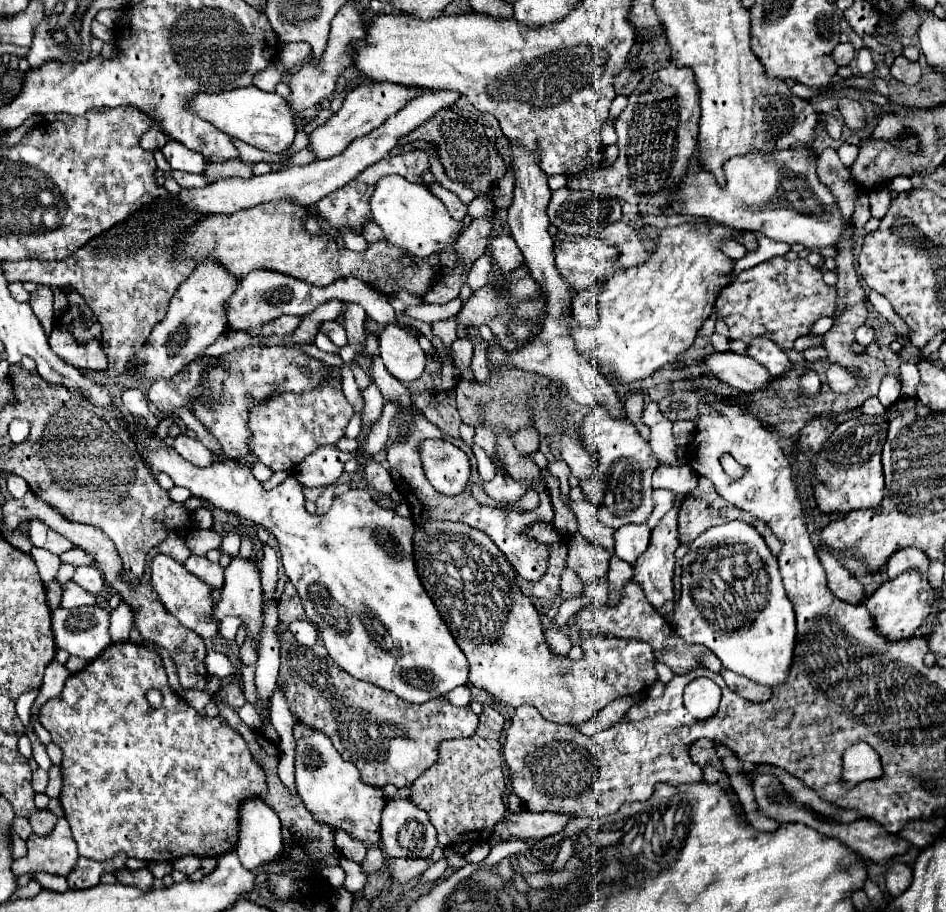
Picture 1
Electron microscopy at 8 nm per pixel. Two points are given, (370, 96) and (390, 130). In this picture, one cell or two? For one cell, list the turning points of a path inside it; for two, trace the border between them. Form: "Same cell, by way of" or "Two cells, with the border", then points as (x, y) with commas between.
Two cells, with the border (318, 159), (327, 160), (342, 154), (355, 139), (373, 132), (390, 116), (397, 114), (414, 96), (417, 96), (419, 89)

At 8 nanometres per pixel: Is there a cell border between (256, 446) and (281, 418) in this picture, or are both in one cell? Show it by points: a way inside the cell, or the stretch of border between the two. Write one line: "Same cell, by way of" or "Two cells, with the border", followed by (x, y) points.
Same cell, by way of (256, 444), (265, 441)

